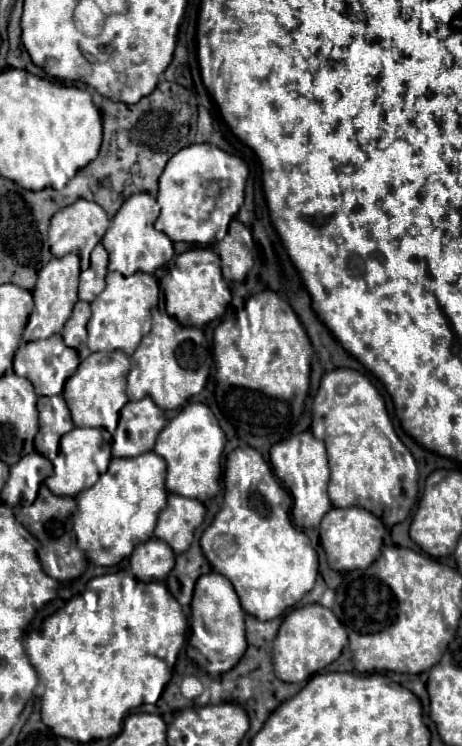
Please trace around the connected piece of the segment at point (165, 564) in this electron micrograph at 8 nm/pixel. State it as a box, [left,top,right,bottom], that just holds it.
[130,539,174,581]

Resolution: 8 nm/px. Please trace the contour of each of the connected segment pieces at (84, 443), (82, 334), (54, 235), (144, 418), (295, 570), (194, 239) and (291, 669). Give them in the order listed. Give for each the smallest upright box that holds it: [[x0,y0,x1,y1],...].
[[44,427,104,497],[62,301,90,349],[48,199,108,271],[112,399,166,457],[200,447,318,621],[154,143,248,247],[274,603,348,683]]

